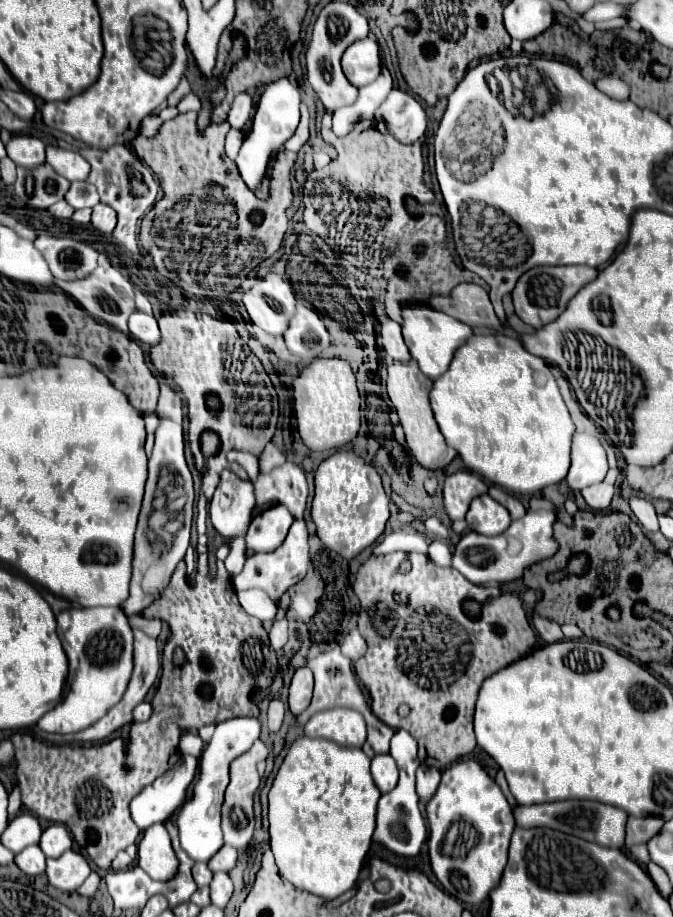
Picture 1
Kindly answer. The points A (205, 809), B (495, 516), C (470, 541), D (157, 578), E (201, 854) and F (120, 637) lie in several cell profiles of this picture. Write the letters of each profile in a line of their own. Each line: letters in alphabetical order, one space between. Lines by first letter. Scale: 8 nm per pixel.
A E
B
C
D
F

